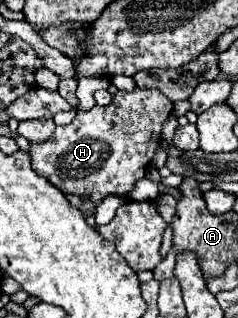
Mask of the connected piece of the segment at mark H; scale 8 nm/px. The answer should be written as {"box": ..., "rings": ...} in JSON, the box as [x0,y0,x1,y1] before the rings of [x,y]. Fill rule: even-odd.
{"box":[29,86,173,206],"rings":[[[135,86],[133,92],[117,92],[109,106],[93,106],[89,110],[79,110],[71,124],[57,126],[53,136],[45,140],[45,144],[33,144],[29,148],[33,170],[47,178],[53,186],[59,190],[65,190],[75,196],[89,196],[93,204],[97,206],[105,196],[117,194],[125,196],[133,190],[135,182],[145,176],[145,170],[149,168],[149,162],[153,158],[155,148],[161,140],[161,124],[167,120],[167,116],[173,110],[173,102],[167,100],[159,88],[139,88]]]}

